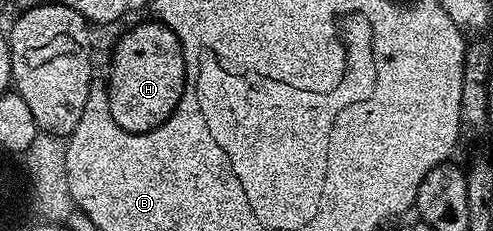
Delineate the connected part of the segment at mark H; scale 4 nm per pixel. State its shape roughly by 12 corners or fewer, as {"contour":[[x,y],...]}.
{"contour":[[148,18],[125,34],[106,103],[149,132],[184,93],[182,46]]}

